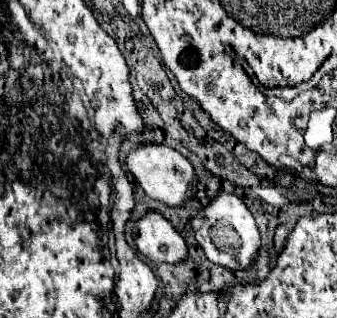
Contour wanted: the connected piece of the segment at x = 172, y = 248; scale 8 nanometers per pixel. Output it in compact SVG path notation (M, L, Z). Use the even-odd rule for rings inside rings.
M147 212L137 222L135 244L139 252L153 262L179 264L189 256L187 244L181 234L171 226L169 220L165 220L157 212Z

